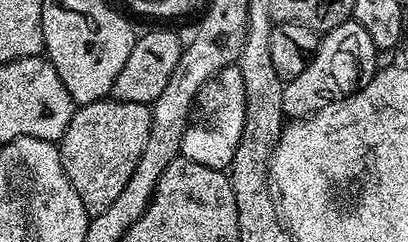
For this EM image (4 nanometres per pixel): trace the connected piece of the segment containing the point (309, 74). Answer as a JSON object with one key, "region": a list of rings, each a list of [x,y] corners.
{"region":[[[349,18],[338,26],[330,34],[330,38],[321,39],[320,47],[317,48],[315,56],[308,61],[308,65],[298,74],[298,78],[287,81],[284,85],[284,114],[288,118],[303,118],[312,115],[313,112],[321,112],[324,109],[325,101],[320,100],[320,92],[329,92],[329,97],[336,98],[341,95],[340,84],[336,81],[336,64],[332,61],[332,55],[339,50],[344,44],[344,48],[353,56],[354,59],[360,60],[360,68],[367,74],[377,71],[376,56],[378,49],[374,42],[370,42],[370,34],[358,26],[358,22]]]}

